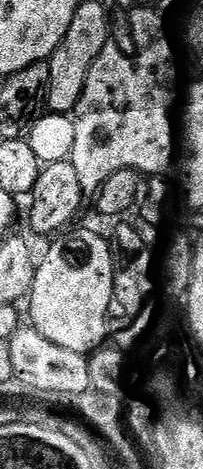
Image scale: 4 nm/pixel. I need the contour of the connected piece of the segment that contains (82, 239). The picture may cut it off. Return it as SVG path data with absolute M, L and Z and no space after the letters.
M80 228L77 232L65 231L51 241L48 253L40 256L36 266L36 277L33 280L31 295L26 300L28 312L32 315L31 327L38 329L43 336L50 338L54 346L62 346L62 350L74 350L74 354L89 354L105 347L110 336L110 317L108 307L114 294L114 274L112 267L112 245L96 232L88 228Z

